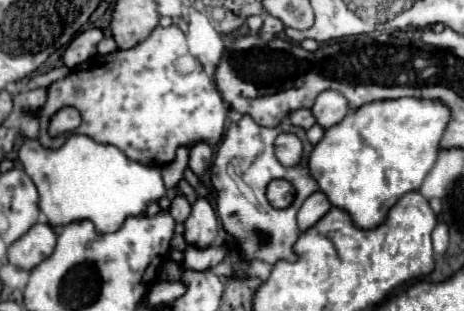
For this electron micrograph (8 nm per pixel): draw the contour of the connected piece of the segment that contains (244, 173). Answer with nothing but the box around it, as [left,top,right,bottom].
[211,115,319,265]

